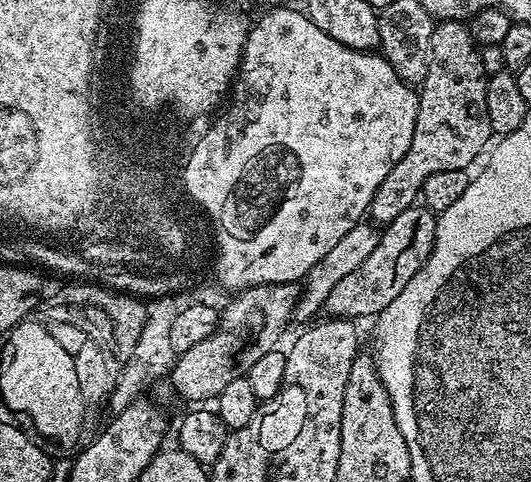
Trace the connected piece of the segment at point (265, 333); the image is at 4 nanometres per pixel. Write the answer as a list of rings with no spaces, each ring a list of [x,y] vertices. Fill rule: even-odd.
[[[291,281],[240,290],[232,298],[230,305],[219,313],[217,330],[176,358],[167,376],[174,391],[183,400],[193,401],[189,403],[209,403],[233,380],[248,377],[251,367],[255,367],[255,362],[262,355],[278,348],[277,340],[284,335],[289,320],[294,320],[301,292]]]

